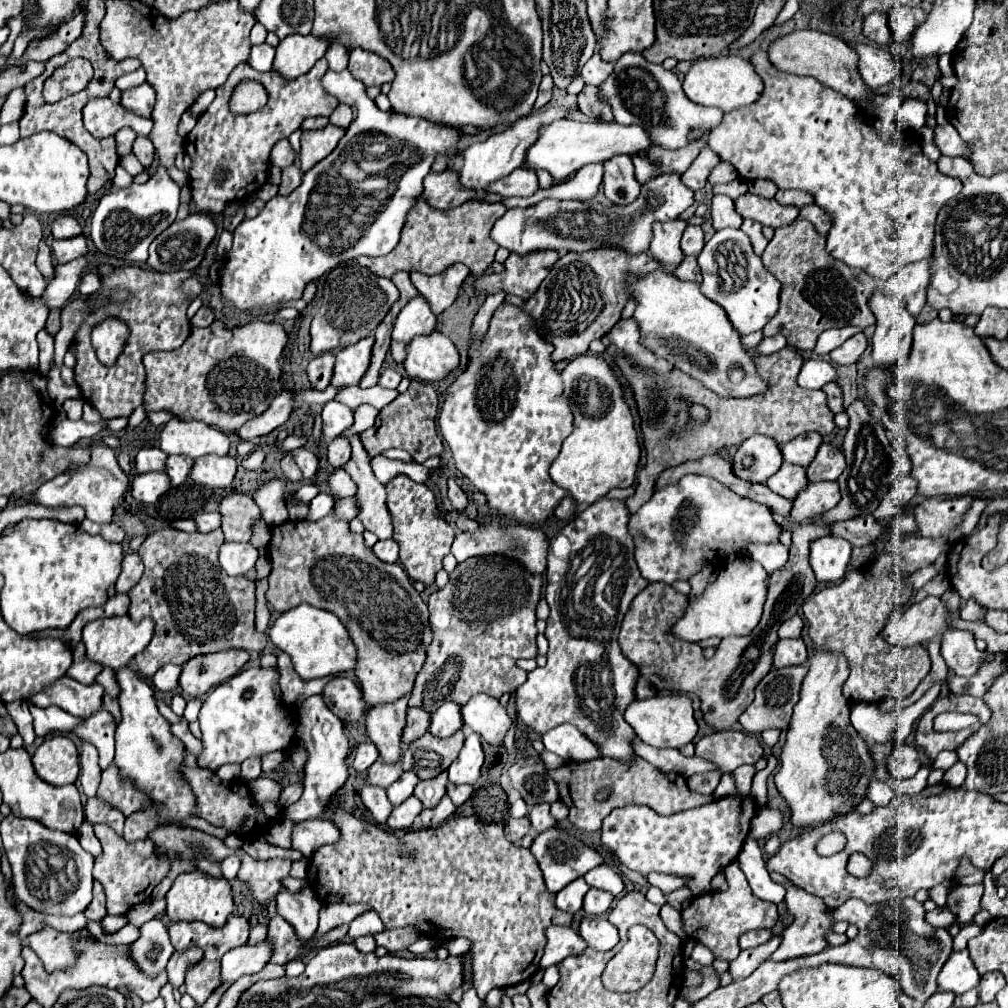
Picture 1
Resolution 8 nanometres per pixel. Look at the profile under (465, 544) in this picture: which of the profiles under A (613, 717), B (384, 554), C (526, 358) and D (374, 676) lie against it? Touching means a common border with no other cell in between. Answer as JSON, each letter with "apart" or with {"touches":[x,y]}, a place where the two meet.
{"A":{"touches":[545,556]},"B":"apart","C":{"touches":[520,523]},"D":"apart"}

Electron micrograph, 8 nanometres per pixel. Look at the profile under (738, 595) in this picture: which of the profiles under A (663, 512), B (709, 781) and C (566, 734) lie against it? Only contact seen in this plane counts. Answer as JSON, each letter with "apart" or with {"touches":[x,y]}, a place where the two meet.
{"A":{"touches":[733,561]},"B":"apart","C":"apart"}

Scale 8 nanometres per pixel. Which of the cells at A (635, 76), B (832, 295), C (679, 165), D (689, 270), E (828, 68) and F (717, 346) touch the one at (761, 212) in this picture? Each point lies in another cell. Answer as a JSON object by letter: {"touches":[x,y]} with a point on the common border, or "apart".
{"A":"apart","B":{"touches":[788,224]},"C":"apart","D":"apart","E":"apart","F":"apart"}

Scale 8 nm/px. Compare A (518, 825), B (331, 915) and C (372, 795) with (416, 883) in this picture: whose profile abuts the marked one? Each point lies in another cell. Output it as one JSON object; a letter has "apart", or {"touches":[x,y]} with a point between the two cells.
{"A":{"touches":[509,838]},"B":{"touches":[354,902]},"C":{"touches":[378,824]}}

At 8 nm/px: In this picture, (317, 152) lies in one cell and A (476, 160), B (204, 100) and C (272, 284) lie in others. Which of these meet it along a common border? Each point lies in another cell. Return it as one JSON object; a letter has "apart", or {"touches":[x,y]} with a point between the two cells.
{"A":"apart","B":"apart","C":{"touches":[328,154]}}

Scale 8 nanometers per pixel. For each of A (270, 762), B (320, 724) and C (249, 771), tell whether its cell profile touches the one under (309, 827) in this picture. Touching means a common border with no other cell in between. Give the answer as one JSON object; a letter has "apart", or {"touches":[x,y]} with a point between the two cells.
{"A":"apart","B":{"touches":[307,819]},"C":"apart"}

